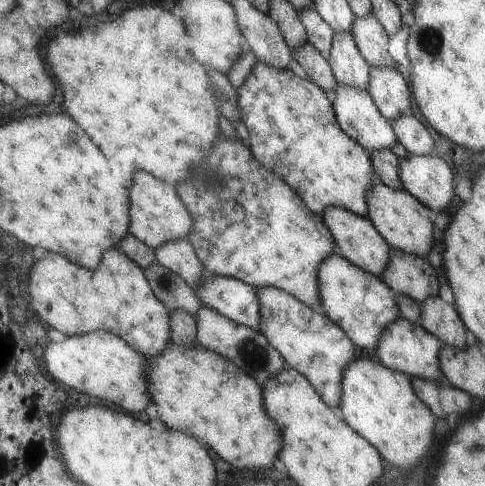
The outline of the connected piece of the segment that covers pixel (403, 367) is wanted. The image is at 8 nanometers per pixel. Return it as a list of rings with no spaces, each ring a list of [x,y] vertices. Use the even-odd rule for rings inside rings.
[[[404,317],[396,319],[382,334],[378,347],[375,348],[379,360],[388,368],[396,369],[411,377],[423,378],[429,381],[445,381],[440,366],[440,342],[431,332],[419,322],[413,323]]]

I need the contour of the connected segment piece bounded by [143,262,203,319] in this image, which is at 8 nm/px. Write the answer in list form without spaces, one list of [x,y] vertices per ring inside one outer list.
[[[157,262],[150,264],[143,272],[155,292],[155,296],[167,306],[171,312],[186,310],[196,319],[203,301],[195,290],[171,269],[165,268]]]

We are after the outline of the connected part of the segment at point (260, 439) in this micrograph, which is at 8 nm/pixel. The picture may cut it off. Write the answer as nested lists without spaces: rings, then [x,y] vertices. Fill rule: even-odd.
[[[201,345],[184,348],[168,346],[160,356],[147,357],[148,381],[152,388],[152,400],[160,408],[160,418],[164,424],[178,432],[188,432],[198,440],[204,440],[220,458],[230,462],[234,468],[268,468],[282,448],[278,426],[268,418],[262,404],[262,388],[255,378],[244,373],[234,362],[219,353],[210,352]]]

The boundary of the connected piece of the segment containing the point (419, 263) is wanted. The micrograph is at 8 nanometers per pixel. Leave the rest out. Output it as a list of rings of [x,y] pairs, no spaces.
[[[390,246],[390,266],[383,272],[381,278],[396,292],[396,294],[405,294],[419,303],[422,303],[423,300],[426,300],[428,297],[435,297],[439,294],[440,282],[428,258],[408,254],[392,246]]]

